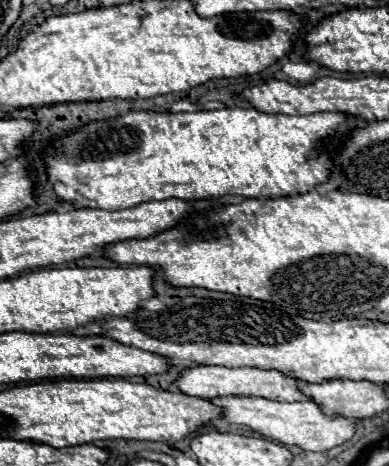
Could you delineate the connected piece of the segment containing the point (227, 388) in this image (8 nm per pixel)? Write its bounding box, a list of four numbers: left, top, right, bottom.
[174,366,306,402]

